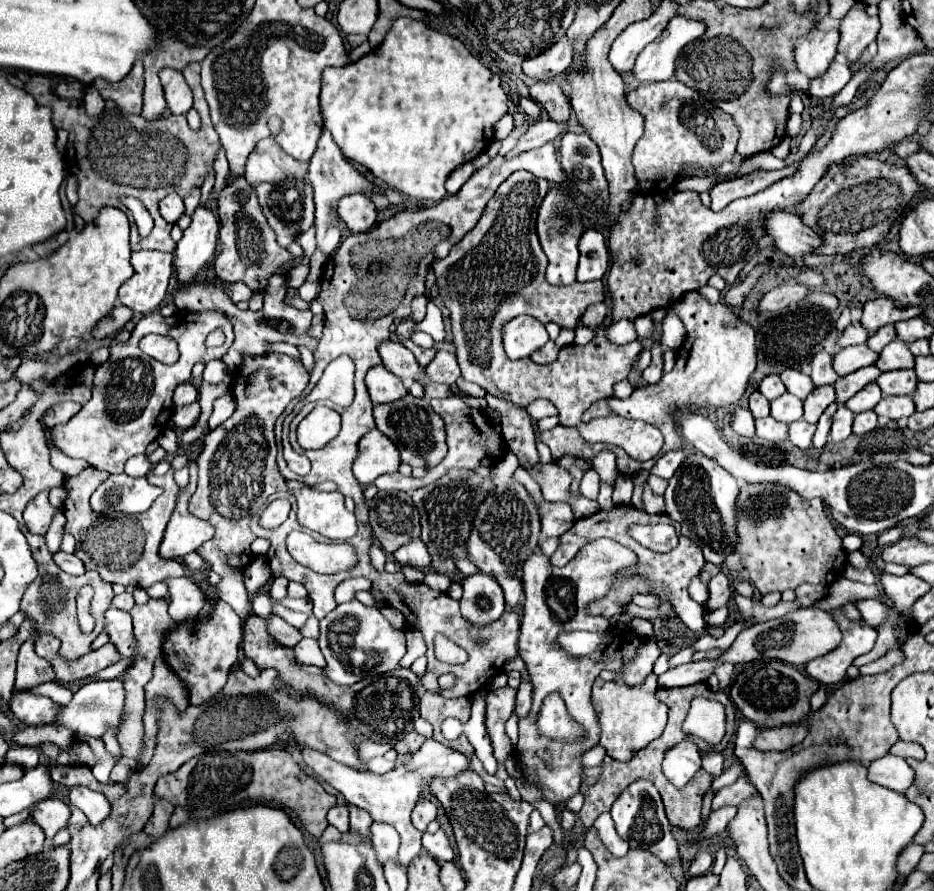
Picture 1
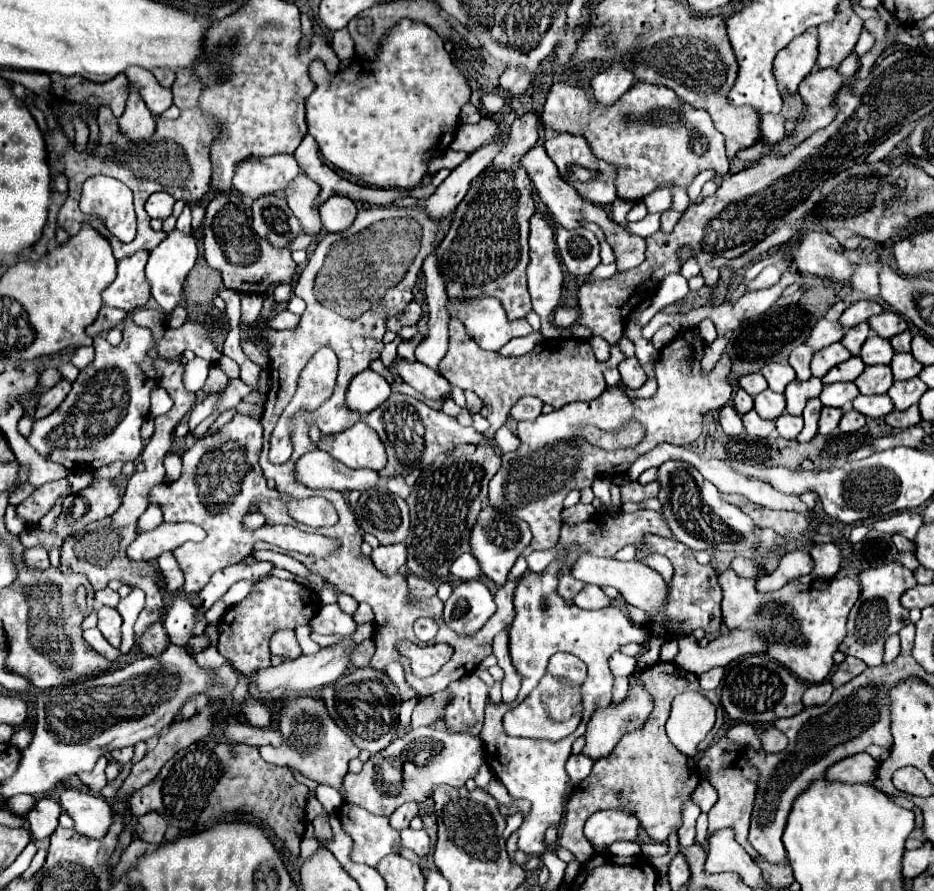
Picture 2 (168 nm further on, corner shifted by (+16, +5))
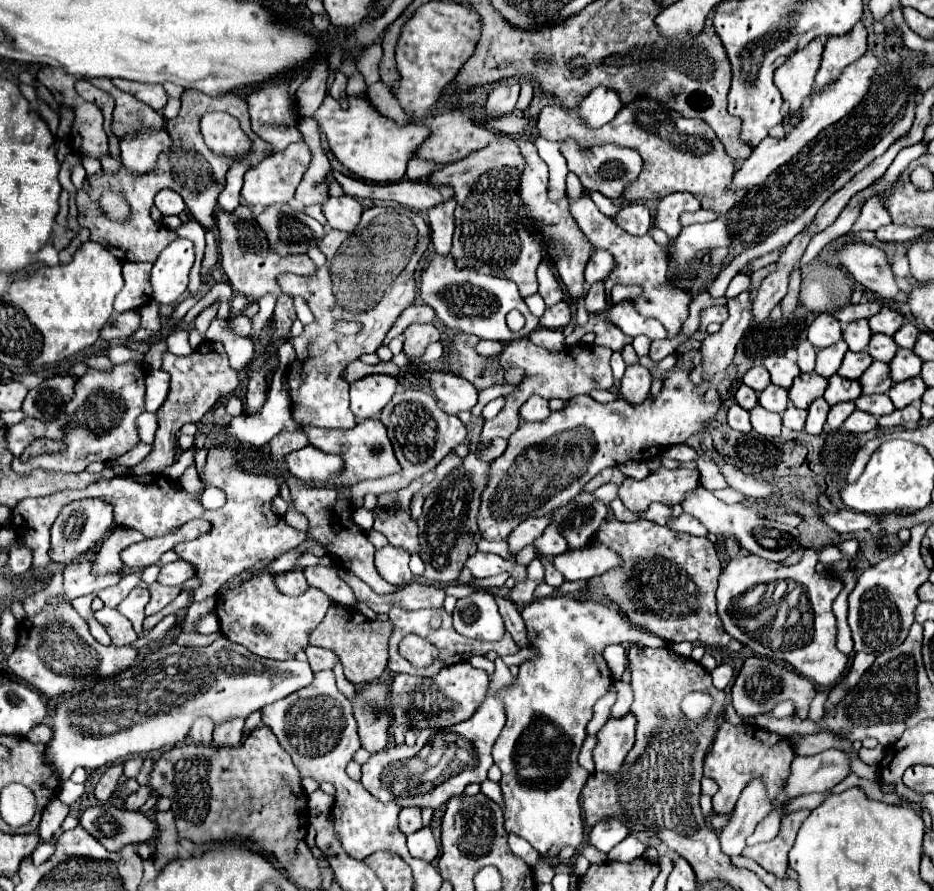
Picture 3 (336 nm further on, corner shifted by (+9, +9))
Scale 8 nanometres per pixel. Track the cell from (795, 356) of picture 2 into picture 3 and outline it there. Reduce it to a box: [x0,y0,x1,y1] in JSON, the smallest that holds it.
[797,341,817,373]

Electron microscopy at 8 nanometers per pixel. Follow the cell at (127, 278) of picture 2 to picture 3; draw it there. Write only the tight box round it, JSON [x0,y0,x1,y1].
[115,263,151,311]

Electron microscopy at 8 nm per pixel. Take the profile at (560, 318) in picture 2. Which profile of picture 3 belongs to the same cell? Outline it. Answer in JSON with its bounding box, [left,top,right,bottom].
[539,301,571,329]

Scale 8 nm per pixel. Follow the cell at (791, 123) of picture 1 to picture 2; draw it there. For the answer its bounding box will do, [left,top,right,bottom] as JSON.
[760,114,785,143]

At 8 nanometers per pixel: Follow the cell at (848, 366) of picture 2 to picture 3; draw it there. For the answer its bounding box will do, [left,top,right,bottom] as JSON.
[837,351,873,379]

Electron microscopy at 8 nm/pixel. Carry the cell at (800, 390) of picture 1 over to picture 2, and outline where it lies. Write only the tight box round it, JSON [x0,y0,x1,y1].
[762,363,796,393]

